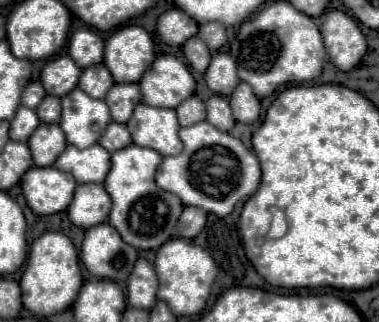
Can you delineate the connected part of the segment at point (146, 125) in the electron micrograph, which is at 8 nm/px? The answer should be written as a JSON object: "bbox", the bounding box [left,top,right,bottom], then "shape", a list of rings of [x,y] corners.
{"bbox":[126,102,183,156],"shape":[[[140,102],[126,126],[134,144],[138,146],[154,148],[162,156],[174,156],[182,152],[178,130],[183,127],[178,126],[176,112],[170,108],[154,108]]]}

